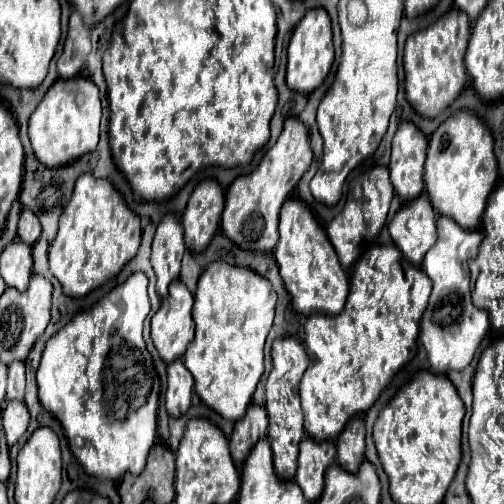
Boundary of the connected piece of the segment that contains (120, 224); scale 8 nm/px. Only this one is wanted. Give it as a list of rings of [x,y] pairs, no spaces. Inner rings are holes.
[[[83,174],[77,178],[73,196],[59,218],[59,232],[49,246],[49,266],[53,276],[61,282],[63,292],[71,298],[79,298],[89,294],[97,286],[105,284],[113,276],[117,276],[121,268],[137,254],[139,244],[141,244],[139,216],[127,206],[121,192],[107,178],[95,178],[93,174]]]

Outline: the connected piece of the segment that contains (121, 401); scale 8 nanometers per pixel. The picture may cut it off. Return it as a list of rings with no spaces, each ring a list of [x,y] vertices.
[[[135,272],[95,306],[75,314],[71,322],[47,342],[37,368],[37,388],[43,408],[55,414],[63,424],[69,448],[83,470],[101,480],[119,482],[125,472],[139,474],[157,438],[157,400],[161,384],[143,340],[143,320],[147,314],[147,276]]]

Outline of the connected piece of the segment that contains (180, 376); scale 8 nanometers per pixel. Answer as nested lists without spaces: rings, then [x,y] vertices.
[[[177,358],[167,366],[169,374],[169,388],[167,388],[167,412],[169,416],[181,416],[187,412],[191,404],[191,392],[193,392],[193,376],[185,368],[183,360]]]

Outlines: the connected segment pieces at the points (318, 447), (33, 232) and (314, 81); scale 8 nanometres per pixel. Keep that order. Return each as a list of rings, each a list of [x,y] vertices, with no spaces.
[[[313,438],[301,440],[295,482],[301,486],[301,490],[309,502],[319,500],[319,496],[323,492],[323,484],[325,484],[323,472],[333,462],[335,462],[335,456],[333,456],[333,452],[327,450],[325,444],[315,442]]]
[[[23,208],[21,216],[19,216],[19,238],[25,242],[25,244],[35,244],[35,240],[41,236],[41,224],[39,224],[39,218],[29,210],[29,208]]]
[[[323,8],[307,10],[303,20],[297,24],[297,28],[291,34],[289,46],[287,46],[287,86],[291,90],[309,94],[313,92],[327,76],[331,64],[333,64],[333,40],[331,40],[331,20],[329,14]]]

